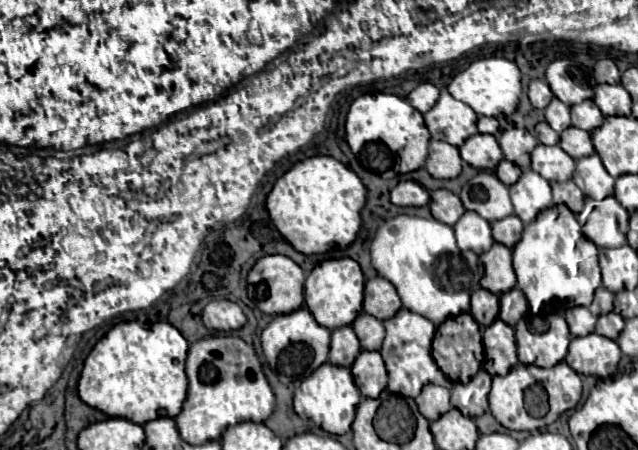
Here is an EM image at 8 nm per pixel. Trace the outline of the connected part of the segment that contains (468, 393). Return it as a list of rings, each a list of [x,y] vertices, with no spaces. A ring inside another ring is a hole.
[[[480,369],[468,383],[456,383],[452,389],[452,405],[466,417],[484,415],[488,409],[488,391],[492,377]]]

